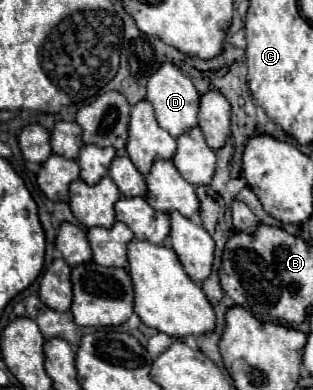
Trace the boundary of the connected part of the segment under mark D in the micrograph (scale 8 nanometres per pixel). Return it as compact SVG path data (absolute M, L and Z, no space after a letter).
M162 62L158 66L158 70L148 78L148 86L146 86L146 100L154 106L154 114L156 114L156 122L174 138L180 136L182 132L188 132L190 128L194 128L196 116L198 116L198 90L192 86L190 78L186 78L172 62Z

